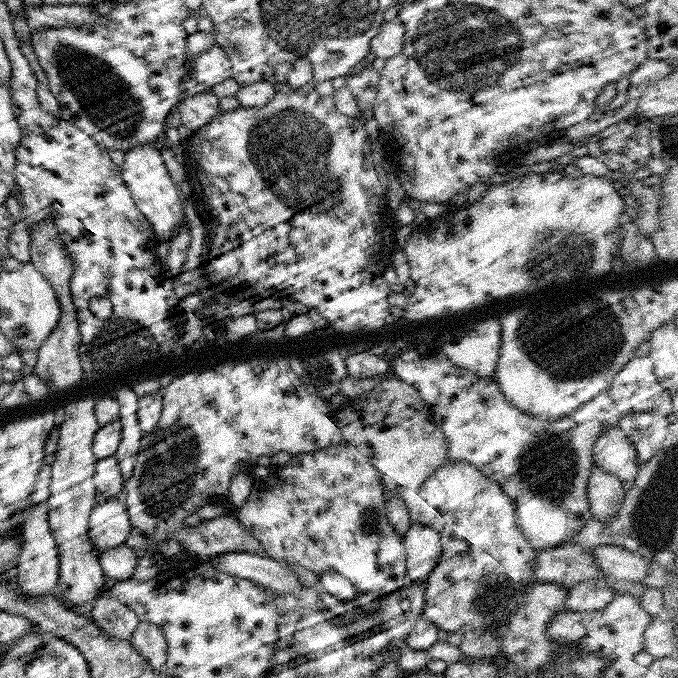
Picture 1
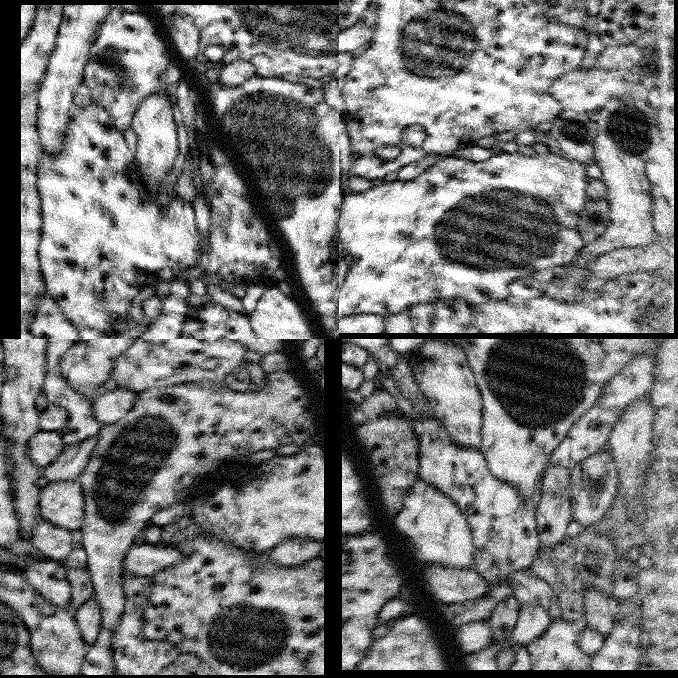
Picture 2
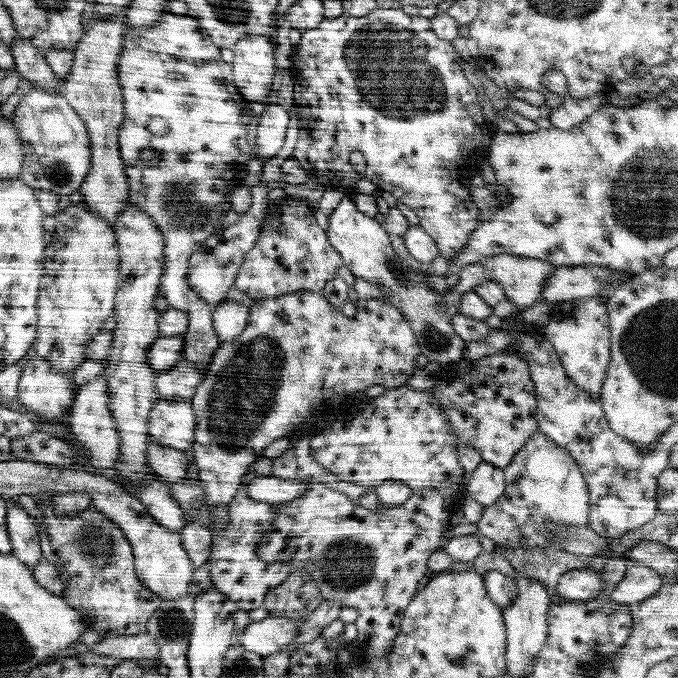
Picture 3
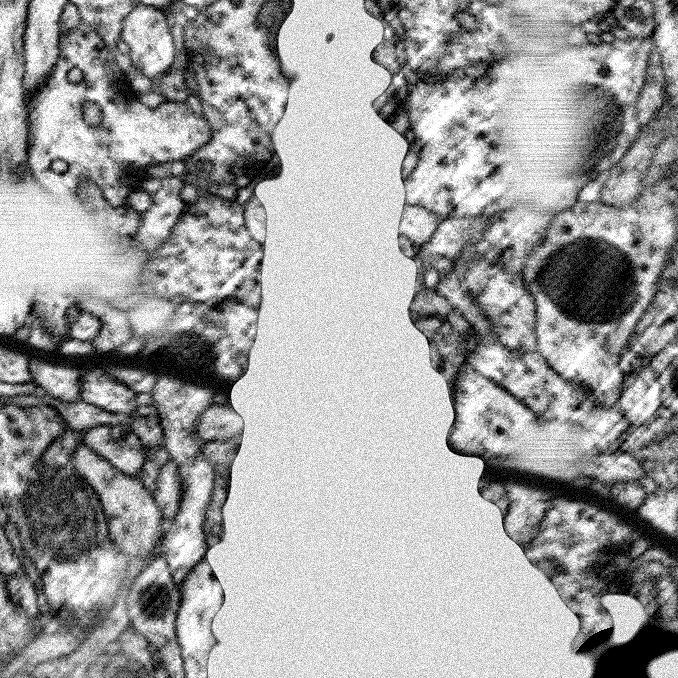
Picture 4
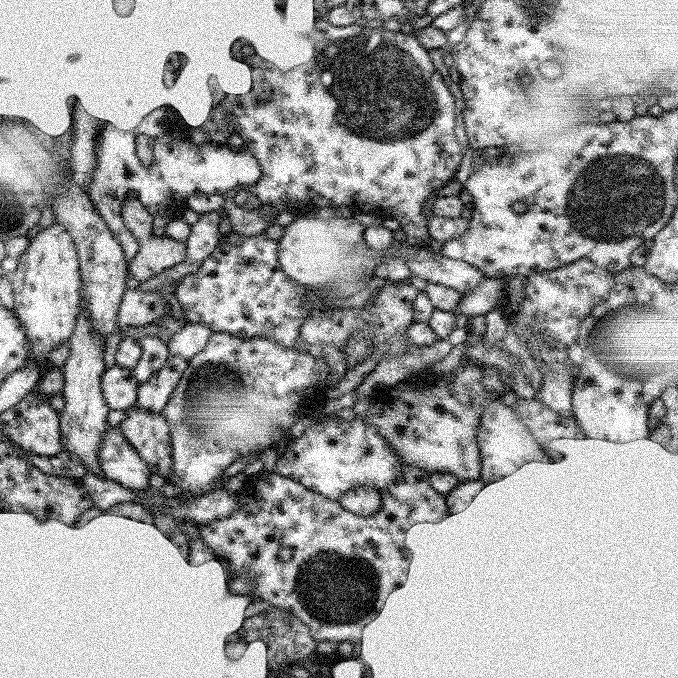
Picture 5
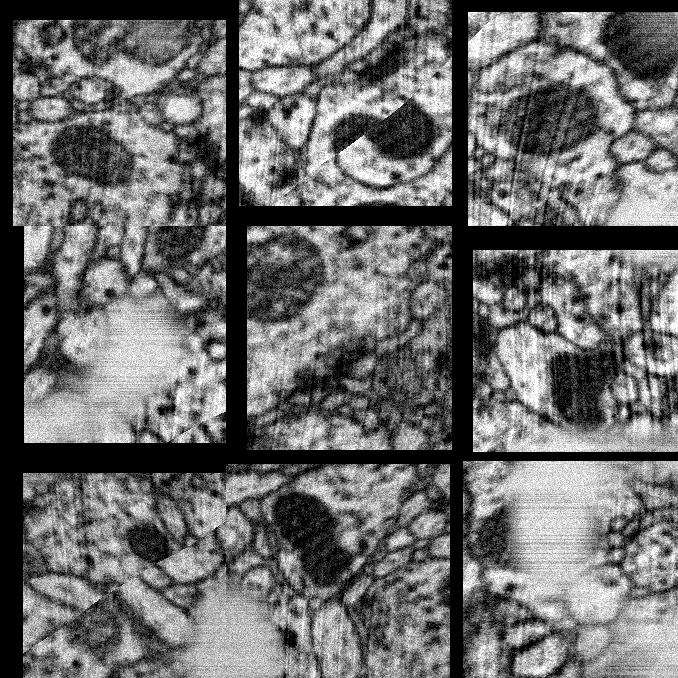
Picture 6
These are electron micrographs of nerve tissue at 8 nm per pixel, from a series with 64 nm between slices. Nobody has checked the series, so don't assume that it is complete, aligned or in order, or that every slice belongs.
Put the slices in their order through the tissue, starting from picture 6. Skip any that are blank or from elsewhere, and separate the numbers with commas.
6, 1, 3, 2, 4, 5

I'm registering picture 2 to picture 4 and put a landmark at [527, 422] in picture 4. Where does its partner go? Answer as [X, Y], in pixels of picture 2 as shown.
[457, 525]

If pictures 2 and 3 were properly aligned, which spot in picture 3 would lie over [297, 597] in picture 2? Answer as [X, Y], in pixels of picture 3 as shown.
[393, 531]

